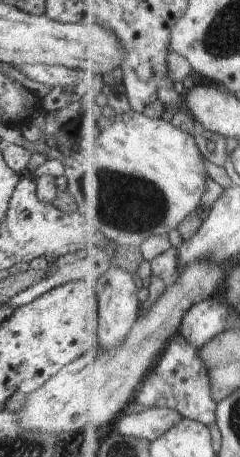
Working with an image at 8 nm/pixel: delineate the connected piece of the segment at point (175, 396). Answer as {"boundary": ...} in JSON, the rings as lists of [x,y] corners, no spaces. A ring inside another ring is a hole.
{"boundary":[[[180,333],[171,343],[162,361],[157,365],[155,373],[149,375],[141,386],[138,403],[147,408],[169,407],[180,412],[185,418],[204,422],[206,425],[218,424],[219,401],[215,398],[214,379],[210,368],[200,354],[201,349],[195,348],[185,335]]]}

